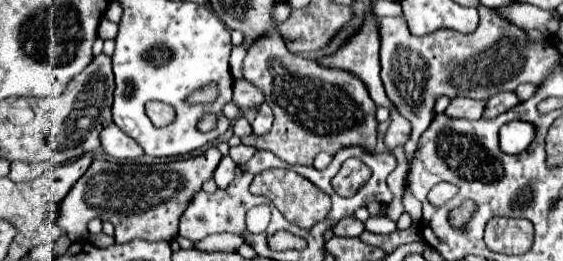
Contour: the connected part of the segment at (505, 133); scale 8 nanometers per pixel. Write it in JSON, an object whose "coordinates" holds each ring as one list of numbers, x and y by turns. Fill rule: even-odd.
{"coordinates":[[514,120,500,128,500,148,506,154,524,152,534,138,536,138,536,126,524,120]]}

